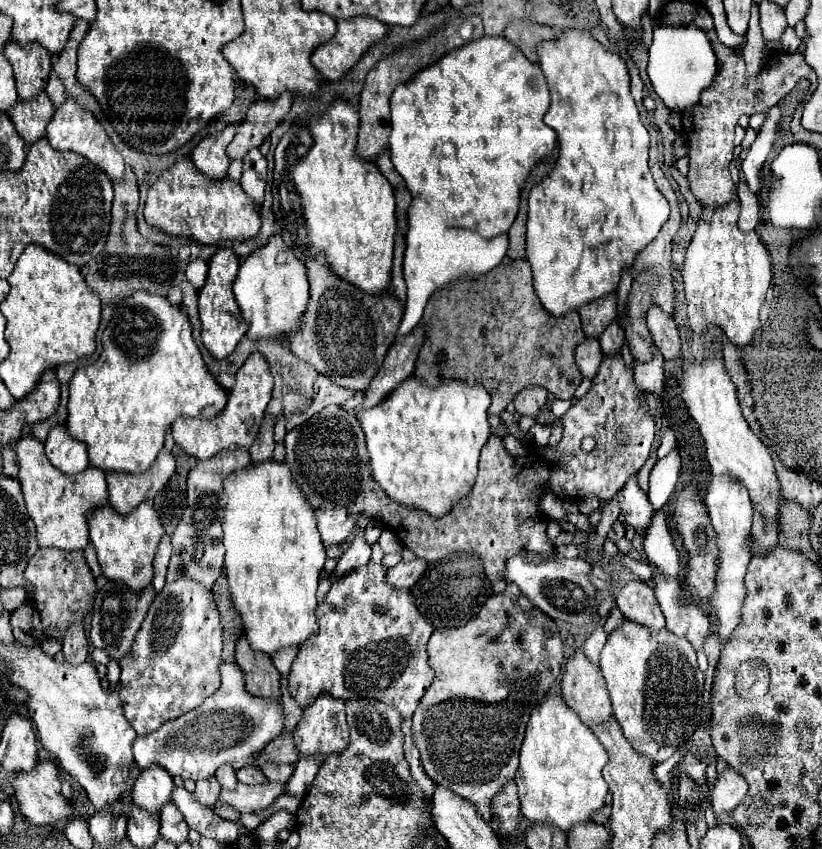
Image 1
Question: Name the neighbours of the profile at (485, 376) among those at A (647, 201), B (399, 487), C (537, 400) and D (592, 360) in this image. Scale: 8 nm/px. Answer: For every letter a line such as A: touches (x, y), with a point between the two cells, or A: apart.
A: touches (539, 299)
B: touches (464, 383)
C: touches (528, 388)
D: touches (575, 359)

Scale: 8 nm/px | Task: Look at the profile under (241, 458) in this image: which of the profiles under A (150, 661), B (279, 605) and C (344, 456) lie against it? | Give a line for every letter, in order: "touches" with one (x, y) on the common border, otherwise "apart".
A: touches (189, 579)
B: touches (224, 510)
C: apart

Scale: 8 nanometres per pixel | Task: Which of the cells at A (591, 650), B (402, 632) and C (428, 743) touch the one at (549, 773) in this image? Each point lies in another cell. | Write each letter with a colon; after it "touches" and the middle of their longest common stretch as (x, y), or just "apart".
A: apart
B: apart
C: touches (524, 733)

